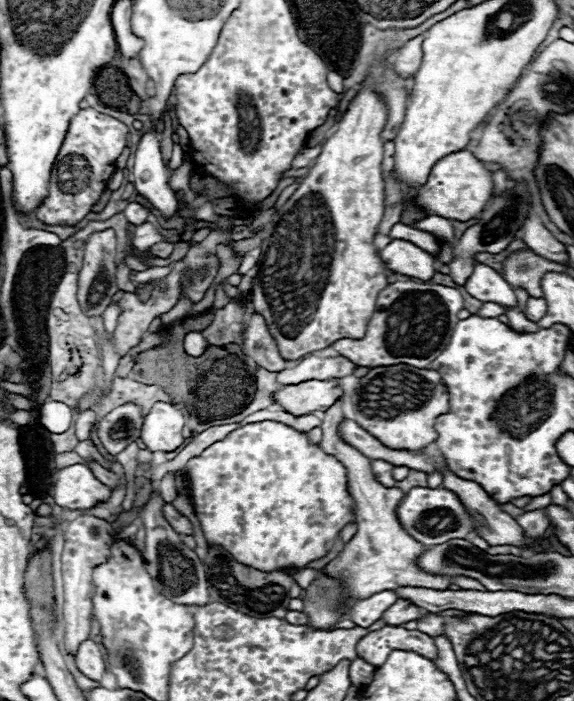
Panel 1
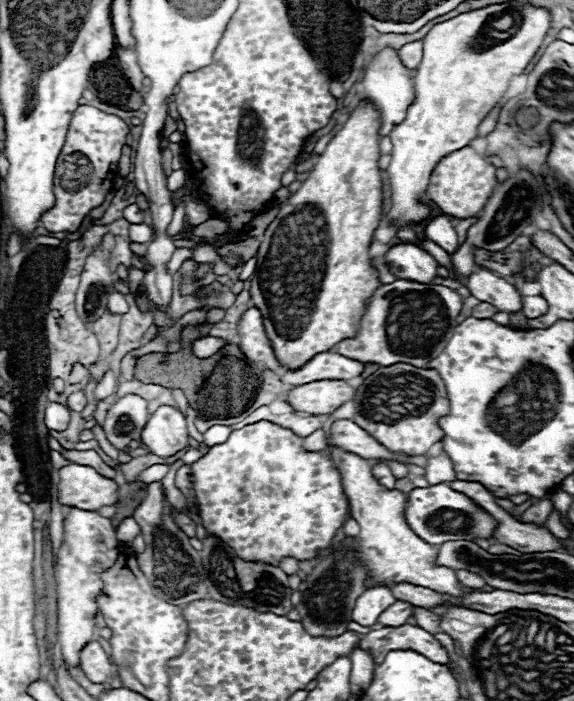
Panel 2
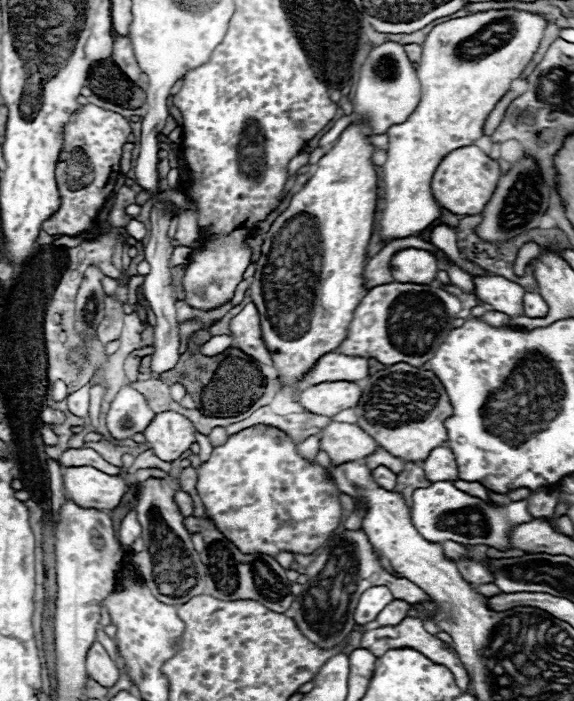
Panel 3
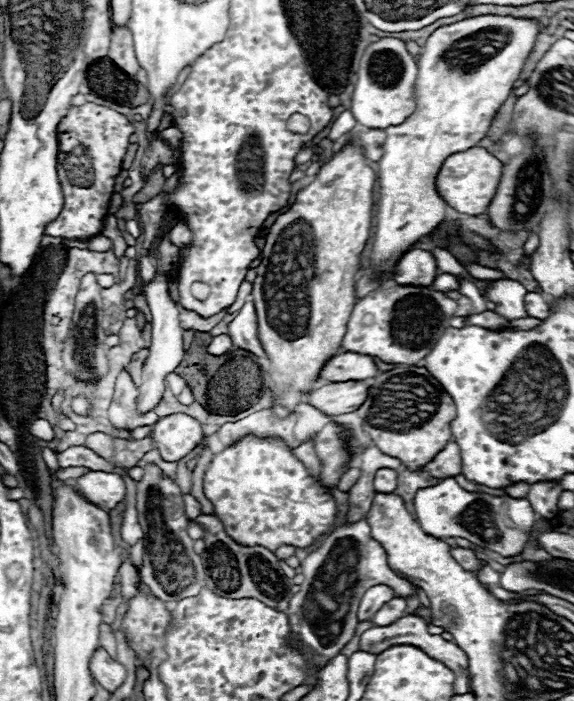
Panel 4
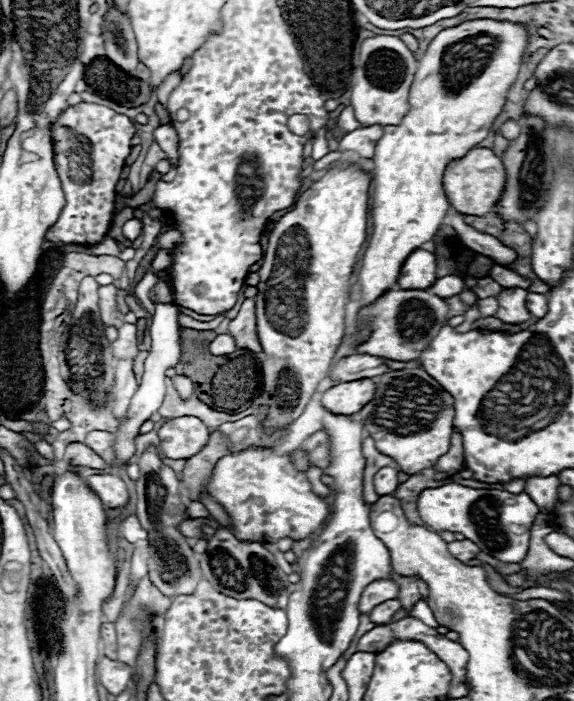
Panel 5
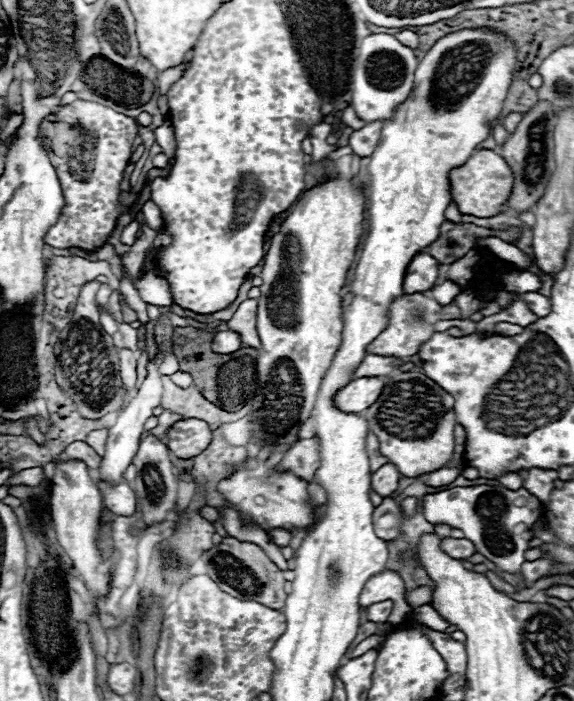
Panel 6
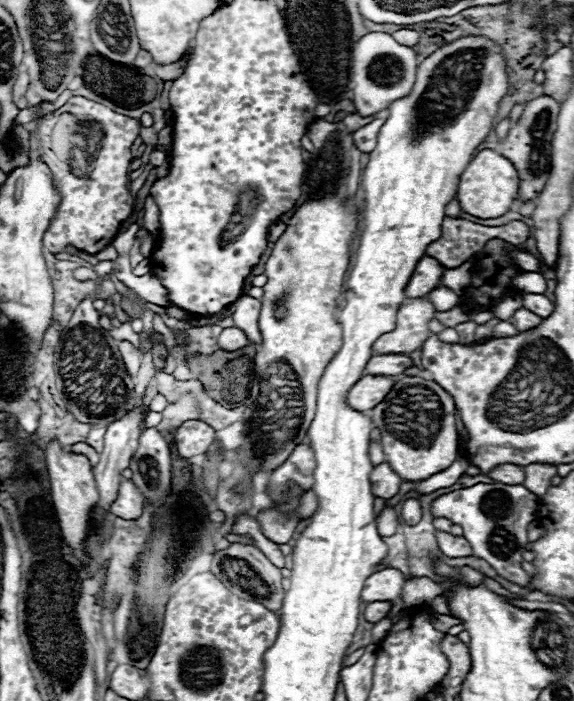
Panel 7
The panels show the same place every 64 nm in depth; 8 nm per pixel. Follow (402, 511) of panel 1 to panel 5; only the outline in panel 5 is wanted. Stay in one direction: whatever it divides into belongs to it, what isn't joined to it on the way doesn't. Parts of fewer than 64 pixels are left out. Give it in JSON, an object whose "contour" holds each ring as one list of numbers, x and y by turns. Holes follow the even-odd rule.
{"contour":[[446,482,440,488,428,488,418,496,418,514,430,526,430,530,460,532,478,544,482,552,506,564,520,564,526,558,530,528,538,512,538,506,526,492,510,494,506,490,468,488,452,482]]}

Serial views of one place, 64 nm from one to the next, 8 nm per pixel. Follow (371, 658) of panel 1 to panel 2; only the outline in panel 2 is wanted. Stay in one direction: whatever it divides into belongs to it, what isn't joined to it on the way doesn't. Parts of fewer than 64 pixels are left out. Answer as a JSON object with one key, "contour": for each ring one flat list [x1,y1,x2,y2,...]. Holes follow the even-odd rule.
{"contour":[[402,624,396,628,384,626,382,630,372,630,360,638,360,648,366,650,376,664,380,664,380,660,384,660,384,656,396,648,420,652,436,664,450,664,450,656,442,648,442,644,426,630,412,624]]}

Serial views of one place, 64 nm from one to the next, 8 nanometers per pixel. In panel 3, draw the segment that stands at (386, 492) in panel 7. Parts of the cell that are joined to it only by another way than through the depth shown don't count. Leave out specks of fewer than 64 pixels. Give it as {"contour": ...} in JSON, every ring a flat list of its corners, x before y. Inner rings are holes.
{"contour":[[378,466,374,470,374,478,376,478,376,484,380,484,380,488,394,490,394,486,396,486,396,474,386,466]]}

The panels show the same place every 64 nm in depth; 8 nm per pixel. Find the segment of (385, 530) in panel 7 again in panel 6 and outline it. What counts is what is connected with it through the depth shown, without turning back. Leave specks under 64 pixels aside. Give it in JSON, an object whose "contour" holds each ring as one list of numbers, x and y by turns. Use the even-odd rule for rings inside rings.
{"contour":[[384,498,374,510,374,530,382,540,394,540,402,532,402,510,396,500]]}

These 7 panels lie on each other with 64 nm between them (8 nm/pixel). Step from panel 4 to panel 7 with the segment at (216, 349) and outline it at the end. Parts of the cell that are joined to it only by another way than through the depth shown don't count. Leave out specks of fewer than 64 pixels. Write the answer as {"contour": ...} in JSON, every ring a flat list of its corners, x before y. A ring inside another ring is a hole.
{"contour":[[224,328,220,338,218,338,218,346,226,352,232,352,232,350,238,350,238,348,244,348,248,344,248,336,240,330,240,328]]}

